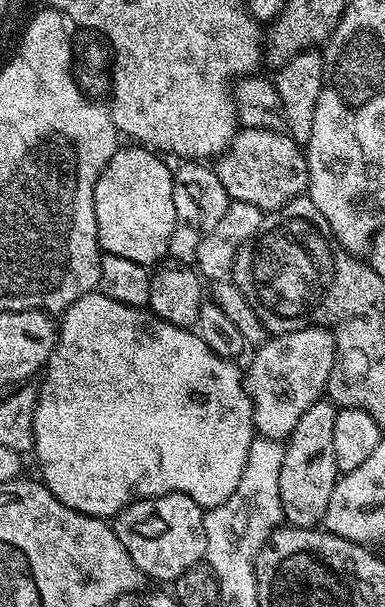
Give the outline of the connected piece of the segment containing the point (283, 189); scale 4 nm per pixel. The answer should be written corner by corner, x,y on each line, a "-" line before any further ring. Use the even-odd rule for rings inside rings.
239,129
230,141
230,147
218,155
216,169
220,184
224,184
233,201
256,204
256,208
263,212
279,210
292,199
303,197
310,184
305,149
299,143
293,142
290,135
281,129

